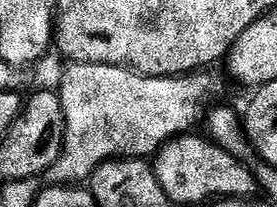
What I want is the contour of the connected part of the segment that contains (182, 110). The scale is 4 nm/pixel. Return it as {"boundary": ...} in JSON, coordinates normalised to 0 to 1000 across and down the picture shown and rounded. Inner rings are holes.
{"boundary":[[[264,304],[220,382],[213,454],[235,570],[235,676],[220,754],[170,831],[170,865],[191,894],[292,894],[332,870],[343,831],[397,768],[520,768],[563,754],[581,705],[614,671],[700,628],[711,575],[736,580],[747,522],[773,493],[769,454],[783,401],[755,353],[686,353],[563,382],[505,362],[458,324],[372,314],[368,304]]]}

